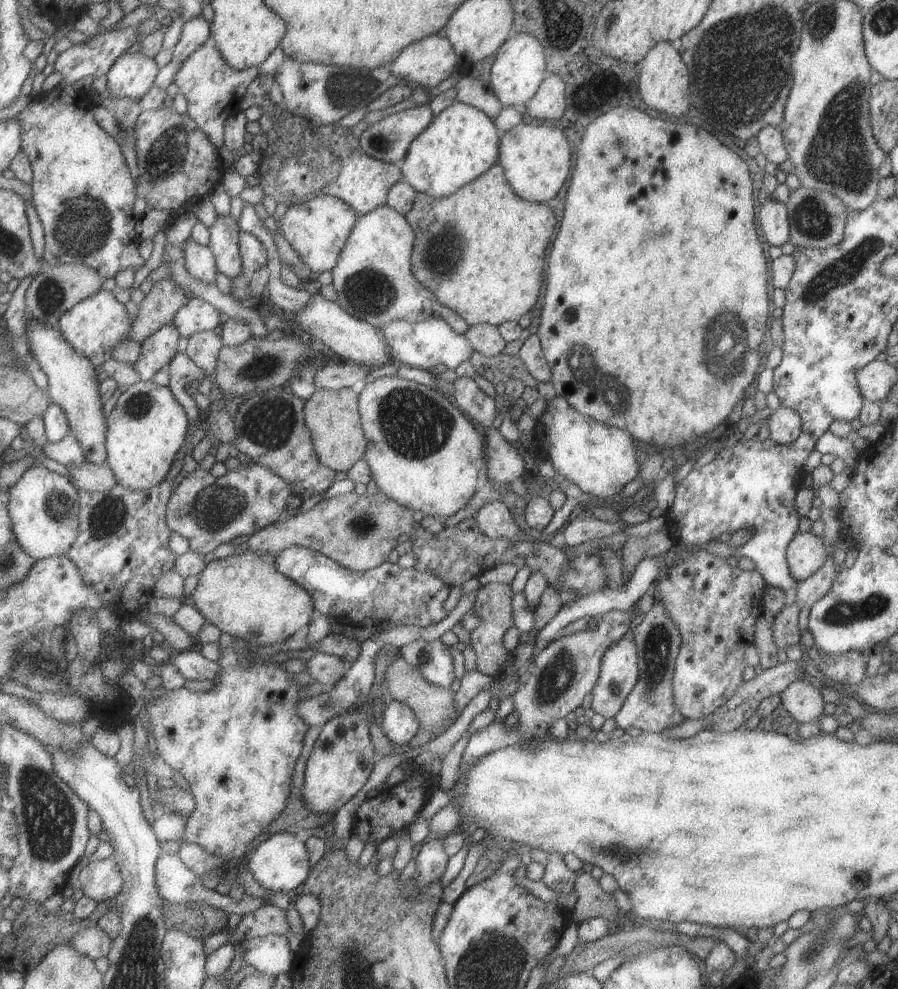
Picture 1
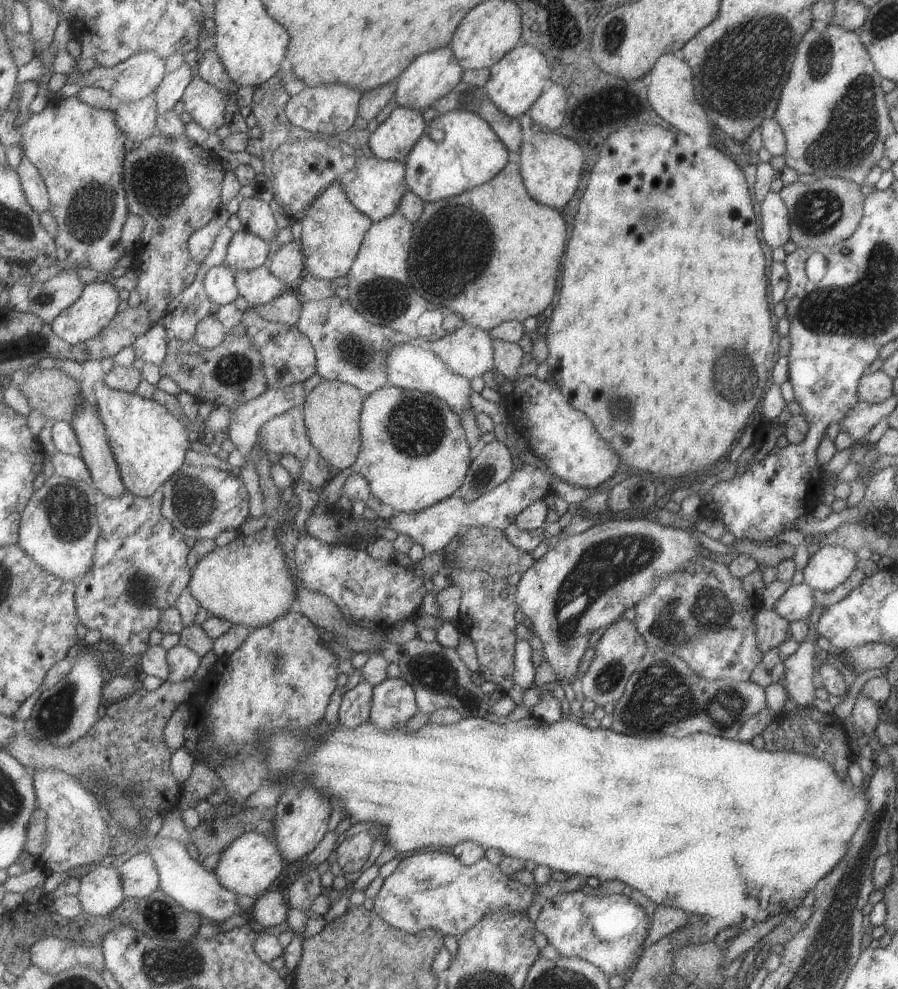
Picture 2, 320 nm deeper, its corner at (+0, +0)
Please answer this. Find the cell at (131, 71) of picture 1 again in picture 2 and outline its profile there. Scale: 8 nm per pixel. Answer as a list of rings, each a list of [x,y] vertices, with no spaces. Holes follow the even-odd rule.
[[[156,92],[134,103],[117,101],[115,105],[115,114],[118,125],[126,136],[131,139],[135,146],[141,144],[144,140],[150,139],[158,128],[158,100]]]

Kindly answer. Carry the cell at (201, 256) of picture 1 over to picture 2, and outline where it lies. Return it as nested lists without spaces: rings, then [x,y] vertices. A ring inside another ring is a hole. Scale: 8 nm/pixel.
[[[225,265],[212,266],[204,283],[216,307],[235,302],[242,296],[237,286],[236,273]]]

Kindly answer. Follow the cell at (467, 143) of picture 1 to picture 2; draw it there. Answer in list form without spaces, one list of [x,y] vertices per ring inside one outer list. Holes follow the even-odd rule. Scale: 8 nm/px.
[[[452,110],[430,118],[406,164],[407,188],[423,203],[458,195],[491,180],[509,160],[506,146],[477,114]]]

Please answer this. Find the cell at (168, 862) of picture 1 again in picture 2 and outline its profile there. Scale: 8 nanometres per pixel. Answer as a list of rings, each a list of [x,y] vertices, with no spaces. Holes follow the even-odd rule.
[[[147,852],[137,853],[120,867],[126,898],[145,898],[160,887],[161,874],[155,859]]]

